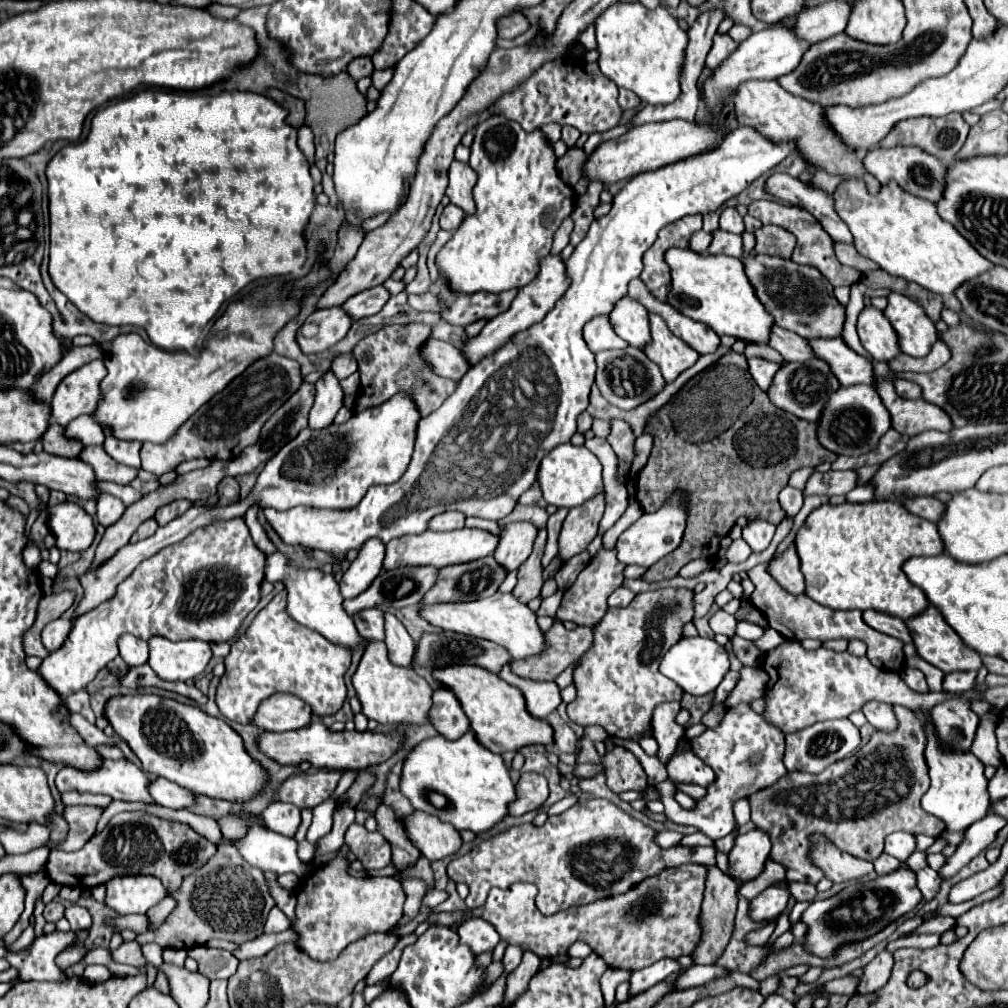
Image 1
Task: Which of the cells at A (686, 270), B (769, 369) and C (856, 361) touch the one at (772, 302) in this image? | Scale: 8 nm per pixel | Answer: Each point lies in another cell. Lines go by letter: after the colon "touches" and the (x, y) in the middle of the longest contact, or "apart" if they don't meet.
A: touches (755, 292)
B: apart
C: touches (824, 337)

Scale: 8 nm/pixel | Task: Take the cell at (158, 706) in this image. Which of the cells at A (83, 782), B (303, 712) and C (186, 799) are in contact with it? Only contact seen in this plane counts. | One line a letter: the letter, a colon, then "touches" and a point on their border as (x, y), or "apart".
A: touches (146, 772)
B: apart
C: touches (176, 783)

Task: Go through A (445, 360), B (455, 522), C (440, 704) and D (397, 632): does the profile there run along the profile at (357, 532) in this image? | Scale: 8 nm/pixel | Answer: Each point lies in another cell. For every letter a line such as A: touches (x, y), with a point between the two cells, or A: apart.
A: touches (465, 374)
B: touches (445, 512)
C: apart
D: apart

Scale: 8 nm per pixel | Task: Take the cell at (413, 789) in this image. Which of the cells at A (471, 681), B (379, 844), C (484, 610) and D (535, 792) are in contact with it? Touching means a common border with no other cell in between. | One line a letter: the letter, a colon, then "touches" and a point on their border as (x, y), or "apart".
A: touches (483, 745)
B: apart
C: apart
D: touches (513, 800)

